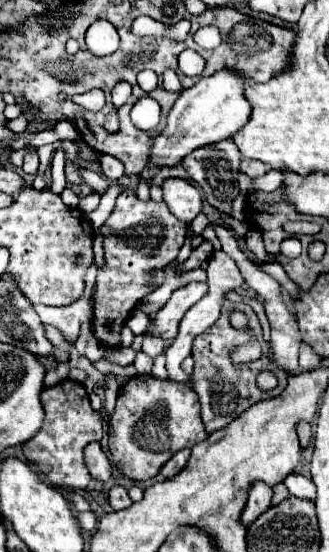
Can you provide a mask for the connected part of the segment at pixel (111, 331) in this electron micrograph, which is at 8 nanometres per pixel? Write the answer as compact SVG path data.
M125 190L119 198L119 210L113 210L113 214L107 220L107 242L103 244L103 236L99 230L94 233L93 250L95 262L101 268L103 266L103 250L105 250L105 270L97 276L97 290L91 300L93 304L93 326L91 320L81 326L81 336L75 344L77 354L85 354L85 342L95 334L95 338L107 346L121 346L121 328L125 326L127 316L133 312L133 308L139 306L139 302L153 292L155 288L151 282L147 282L147 274L151 270L165 268L169 262L173 262L185 242L185 224L179 222L169 210L165 202L141 202L131 190Z

